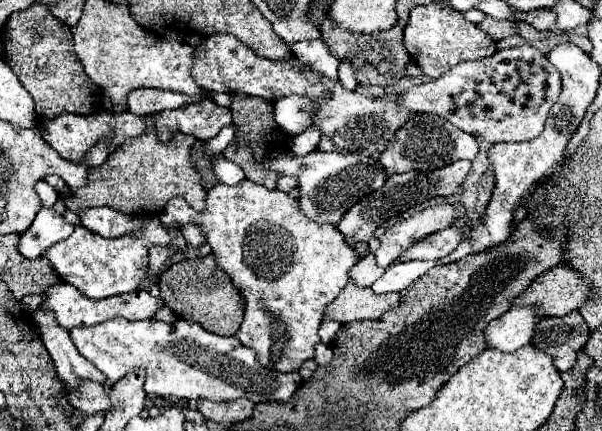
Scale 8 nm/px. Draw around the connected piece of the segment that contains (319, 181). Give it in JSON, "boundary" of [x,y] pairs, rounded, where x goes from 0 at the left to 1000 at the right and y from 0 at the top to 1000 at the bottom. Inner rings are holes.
{"boundary":[[[379,290],[359,318],[342,327],[339,341],[342,341],[342,360],[352,374],[354,397],[364,425],[380,432],[395,427],[407,413],[407,404],[395,383],[372,364],[370,350],[379,336],[409,341],[419,355],[419,364],[429,378],[435,378],[439,392],[458,397],[465,406],[488,406],[492,420],[495,420],[495,439],[498,439],[498,457],[495,457],[498,490],[508,503],[515,503],[518,513],[525,513],[528,522],[561,522],[568,499],[588,471],[595,471],[608,448],[618,448],[621,439],[635,434],[641,411],[645,411],[645,401],[635,392],[635,383],[628,383],[628,374],[615,374],[615,364],[601,364],[598,355],[535,355],[535,350],[518,350],[518,355],[512,355],[505,364],[492,364],[488,355],[480,355],[478,350],[444,346],[442,336],[435,336],[435,332],[399,323],[392,290]]]}

